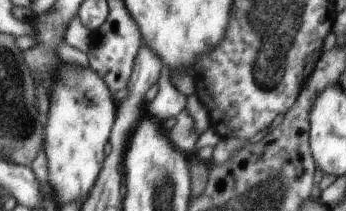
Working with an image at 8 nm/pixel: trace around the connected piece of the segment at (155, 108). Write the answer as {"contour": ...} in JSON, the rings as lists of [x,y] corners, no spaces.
{"contour":[[[163,65],[158,76],[158,91],[150,102],[147,102],[145,113],[157,121],[164,122],[167,118],[175,118],[185,106],[185,96],[173,88],[168,76],[168,68]]]}

